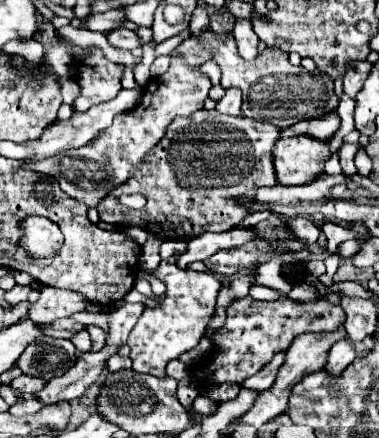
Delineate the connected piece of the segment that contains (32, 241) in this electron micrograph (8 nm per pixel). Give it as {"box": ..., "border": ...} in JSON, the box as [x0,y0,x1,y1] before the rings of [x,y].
{"box":[18,217,62,259],"border":[[[24,217],[18,223],[18,229],[22,233],[20,247],[28,251],[34,258],[46,259],[56,255],[56,251],[62,247],[62,231],[56,223],[44,217]]]}

